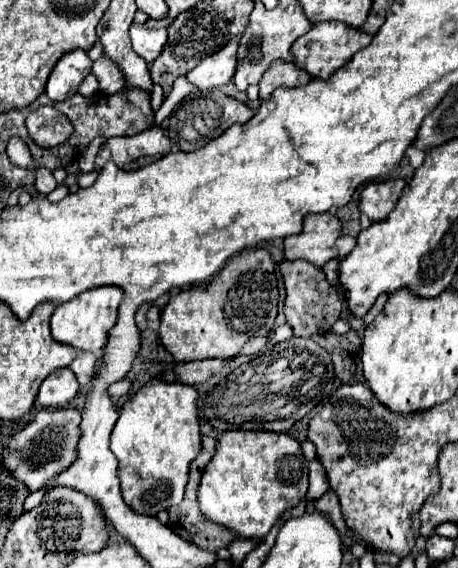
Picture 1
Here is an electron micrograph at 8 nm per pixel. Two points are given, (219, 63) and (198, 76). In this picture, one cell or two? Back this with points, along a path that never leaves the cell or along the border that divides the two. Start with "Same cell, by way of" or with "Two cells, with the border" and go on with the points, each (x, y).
Same cell, by way of (209, 68)

